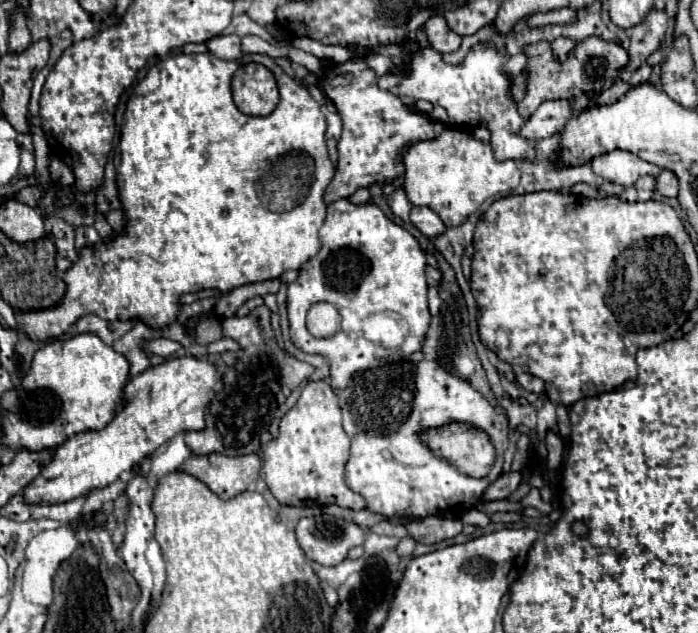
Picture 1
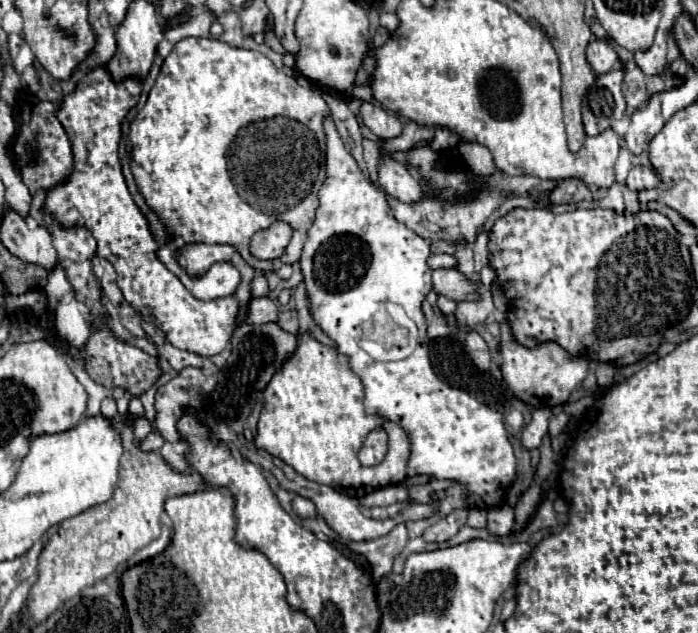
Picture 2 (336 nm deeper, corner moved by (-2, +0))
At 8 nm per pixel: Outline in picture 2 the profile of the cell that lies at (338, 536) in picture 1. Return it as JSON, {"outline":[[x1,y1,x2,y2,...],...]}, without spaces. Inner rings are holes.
{"outline":[[295,497,293,499,293,511,299,515,299,517,315,517,317,515,317,511,315,511,315,505,313,505,313,501,311,499,307,499,307,497]]}

